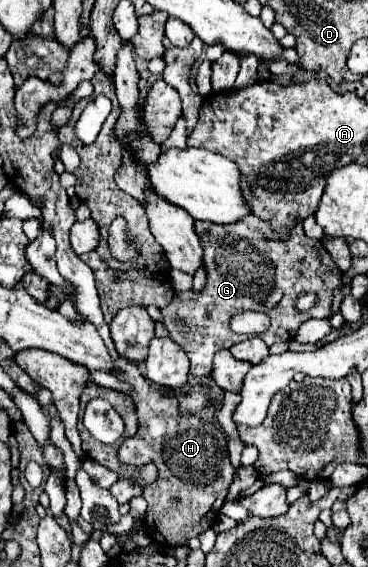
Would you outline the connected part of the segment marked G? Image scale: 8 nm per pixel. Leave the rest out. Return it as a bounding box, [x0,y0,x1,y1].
[162,214,342,376]

